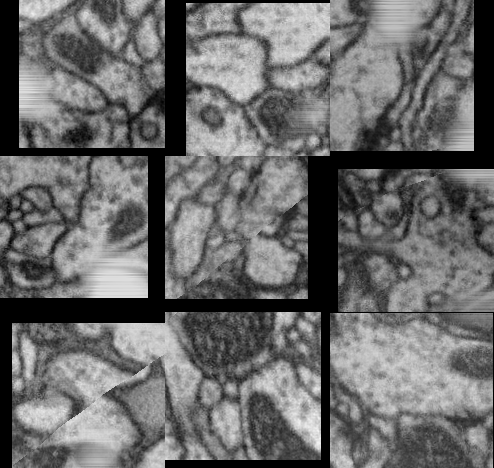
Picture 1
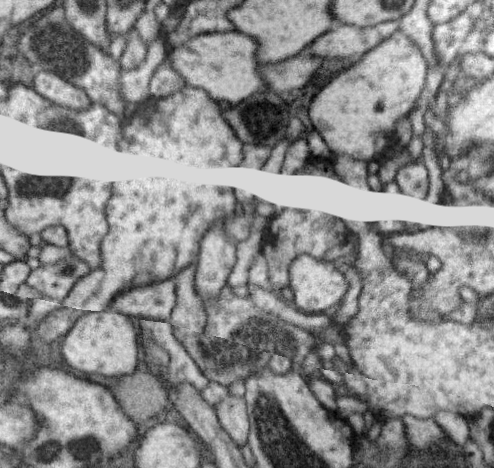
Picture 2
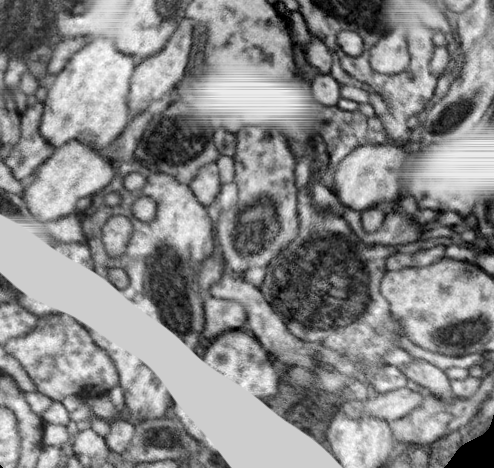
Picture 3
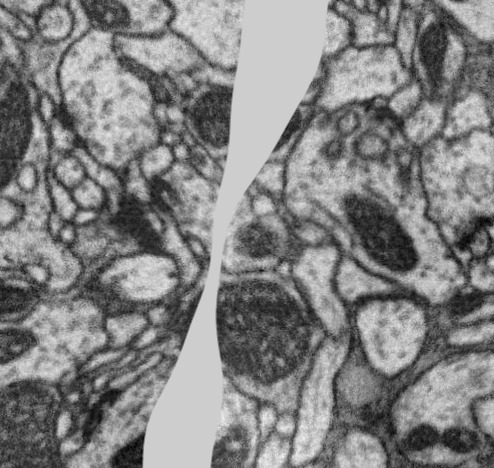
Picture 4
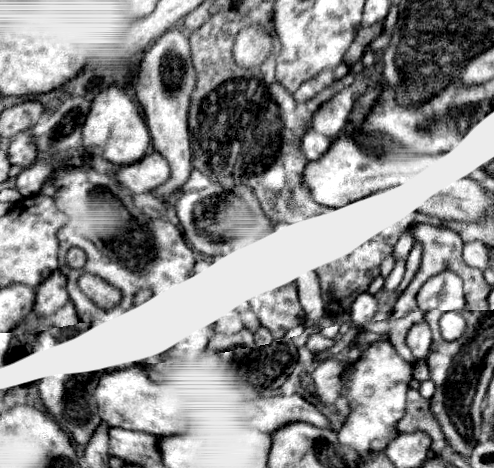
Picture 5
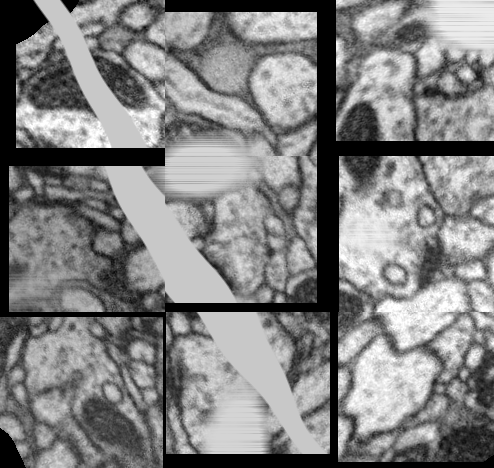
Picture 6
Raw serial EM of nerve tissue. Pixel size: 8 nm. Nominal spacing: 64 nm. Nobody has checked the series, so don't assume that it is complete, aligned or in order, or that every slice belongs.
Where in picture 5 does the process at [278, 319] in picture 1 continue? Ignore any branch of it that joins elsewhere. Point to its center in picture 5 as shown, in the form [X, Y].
[312, 144]

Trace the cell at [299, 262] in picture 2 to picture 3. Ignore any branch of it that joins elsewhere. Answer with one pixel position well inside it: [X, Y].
[368, 175]

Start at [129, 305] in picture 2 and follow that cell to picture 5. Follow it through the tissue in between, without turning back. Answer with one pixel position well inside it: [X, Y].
[139, 177]

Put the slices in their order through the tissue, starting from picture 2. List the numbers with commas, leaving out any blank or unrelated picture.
2, 1, 6, 4, 3, 5

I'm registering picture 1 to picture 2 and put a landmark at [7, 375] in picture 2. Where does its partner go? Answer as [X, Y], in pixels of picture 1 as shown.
[54, 365]

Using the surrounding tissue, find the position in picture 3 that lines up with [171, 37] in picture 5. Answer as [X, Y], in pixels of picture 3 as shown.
[340, 388]

